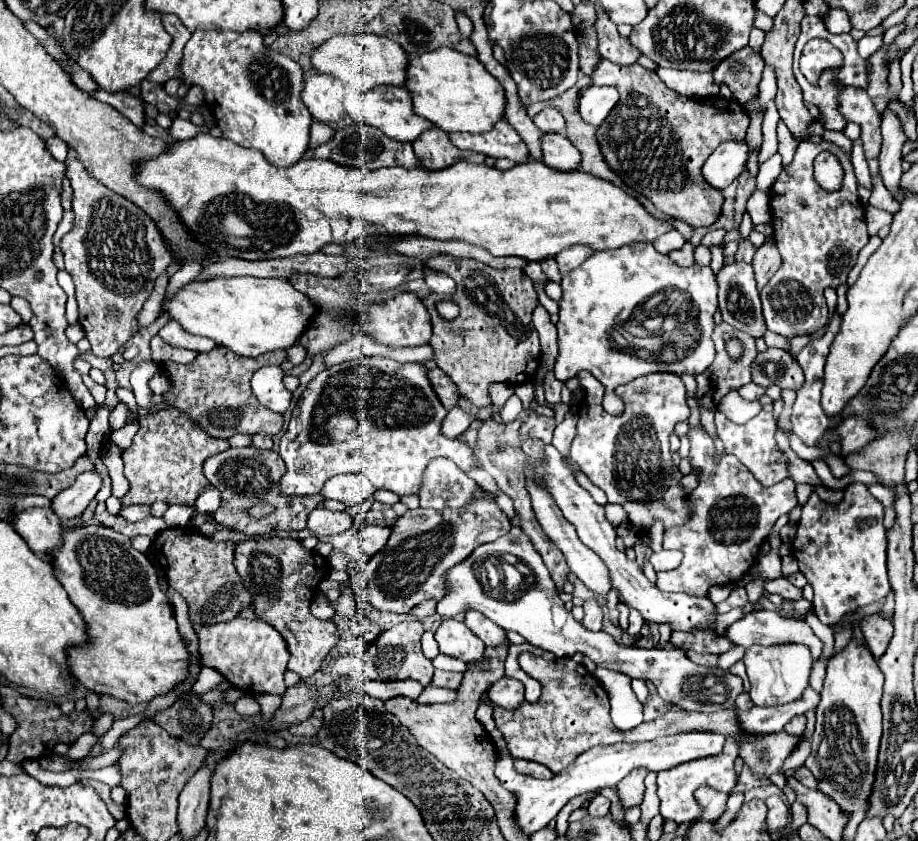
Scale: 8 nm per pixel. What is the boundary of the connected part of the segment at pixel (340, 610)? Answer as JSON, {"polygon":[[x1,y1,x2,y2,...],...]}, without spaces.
{"polygon":[[348,582,348,588,342,588,342,594,334,602,334,608,336,608,336,614,342,614,342,616,352,616,356,612,356,594,350,582]]}

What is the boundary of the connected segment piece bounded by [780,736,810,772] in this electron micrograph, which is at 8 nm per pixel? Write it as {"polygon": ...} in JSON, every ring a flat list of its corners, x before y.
{"polygon":[[804,736,804,738,802,738,802,744,798,744,798,746,790,752,790,756,786,758,784,768,782,768,780,772,788,772,788,770,792,770,792,768,802,766,802,764,806,762,808,754,810,754,810,736]]}

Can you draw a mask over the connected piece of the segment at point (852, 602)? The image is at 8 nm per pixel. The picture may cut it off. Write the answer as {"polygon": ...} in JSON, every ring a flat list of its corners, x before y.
{"polygon":[[852,482,844,488,844,498,838,504,828,504,818,498,816,492,810,494,802,508,802,518,798,522,798,532,792,542,792,554,798,560,800,572,806,576,808,584,814,588,814,614,822,624,836,624,846,612,854,612,870,602,884,600,890,592,886,574,886,530,882,526,884,506,868,492,866,484]]}

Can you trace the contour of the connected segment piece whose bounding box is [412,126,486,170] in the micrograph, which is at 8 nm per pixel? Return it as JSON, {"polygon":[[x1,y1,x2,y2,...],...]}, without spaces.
{"polygon":[[430,126,424,130,414,142,414,152,418,154,420,162,428,170,440,170,446,166,452,166,454,162,468,160,468,162,484,162,486,156,478,152,468,152,456,148,444,130,438,130,438,126]]}

